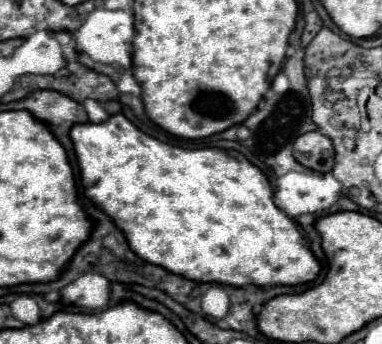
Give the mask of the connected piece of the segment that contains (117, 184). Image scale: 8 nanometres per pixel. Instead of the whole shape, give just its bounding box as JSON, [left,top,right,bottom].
[71,113,321,287]

